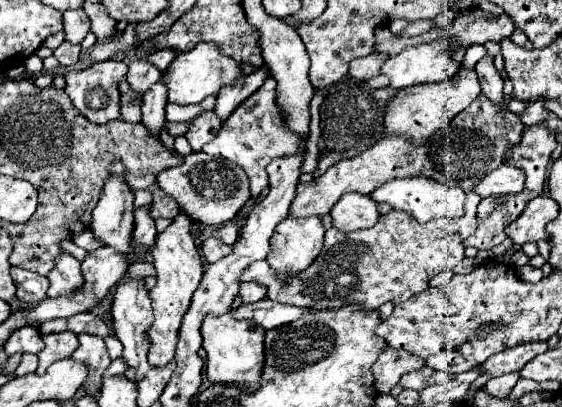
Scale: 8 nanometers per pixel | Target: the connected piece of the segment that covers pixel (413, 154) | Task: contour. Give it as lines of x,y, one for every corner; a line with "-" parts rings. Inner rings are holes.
480,93
472,105
468,105
464,111
460,111
460,115
456,115
456,119
452,119
446,131
432,135
420,147
412,147
412,143
408,143
406,139
384,139
352,159
338,161
324,175
316,177
310,183
298,185
288,215
290,217
326,215
336,205
336,201
340,201
344,193
356,191
360,195
370,195
382,183
402,177
424,175
444,185
462,187
466,191
468,187
472,187
472,183
476,183
476,179
480,179
480,175
486,175
488,171
504,163
508,147
514,147
520,141
524,125
506,107
494,105
486,95

